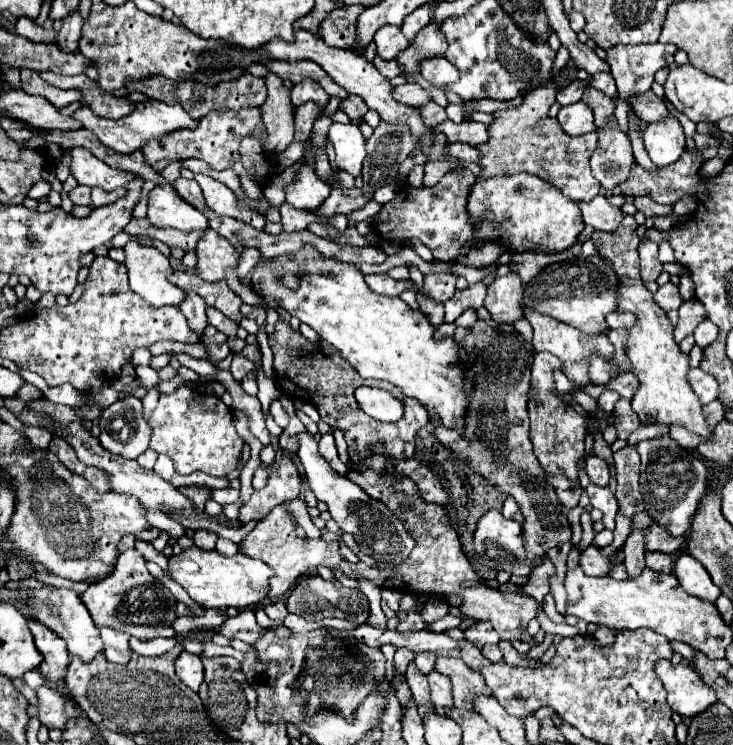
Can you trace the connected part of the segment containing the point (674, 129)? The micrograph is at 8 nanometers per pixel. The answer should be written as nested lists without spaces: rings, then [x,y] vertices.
[[[669,117],[661,123],[649,123],[643,133],[643,141],[651,161],[657,167],[671,165],[685,153],[683,127],[675,117]]]

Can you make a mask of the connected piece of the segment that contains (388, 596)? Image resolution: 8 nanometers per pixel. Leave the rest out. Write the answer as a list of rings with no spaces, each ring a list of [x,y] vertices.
[[[382,589],[381,591],[382,599],[387,602],[389,608],[394,612],[399,611],[399,601],[403,595],[404,593],[401,593],[401,591],[393,591],[393,589]]]

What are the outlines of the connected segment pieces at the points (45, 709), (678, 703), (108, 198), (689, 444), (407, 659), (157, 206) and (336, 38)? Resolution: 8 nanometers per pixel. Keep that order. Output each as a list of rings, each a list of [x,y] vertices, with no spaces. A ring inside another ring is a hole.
[[[47,685],[37,689],[39,699],[39,721],[47,729],[65,729],[69,717],[65,713],[65,699],[57,689],[51,689]]]
[[[669,659],[655,663],[655,673],[667,689],[667,703],[673,711],[685,717],[693,717],[717,701],[713,689],[709,689],[695,669],[679,663],[673,665]]]
[[[93,189],[91,191],[91,205],[93,207],[101,207],[101,205],[109,205],[113,201],[117,201],[119,197],[125,197],[127,191],[125,189],[115,189],[111,193],[105,193],[103,189]]]
[[[671,429],[671,435],[673,435],[683,447],[687,447],[687,449],[695,449],[695,447],[701,443],[701,437],[689,433],[687,429]]]
[[[398,648],[394,655],[394,667],[400,673],[405,674],[405,671],[410,662],[415,658],[415,655],[406,648]]]
[[[171,185],[151,189],[147,219],[153,227],[175,227],[183,233],[205,231],[209,227],[207,217],[175,195]]]
[[[345,5],[331,11],[321,23],[317,37],[327,45],[343,43],[343,49],[353,49],[357,45],[357,19],[365,11],[365,5]]]

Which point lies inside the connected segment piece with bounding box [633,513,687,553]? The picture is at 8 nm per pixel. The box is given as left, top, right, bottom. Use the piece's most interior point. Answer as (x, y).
(659, 539)

